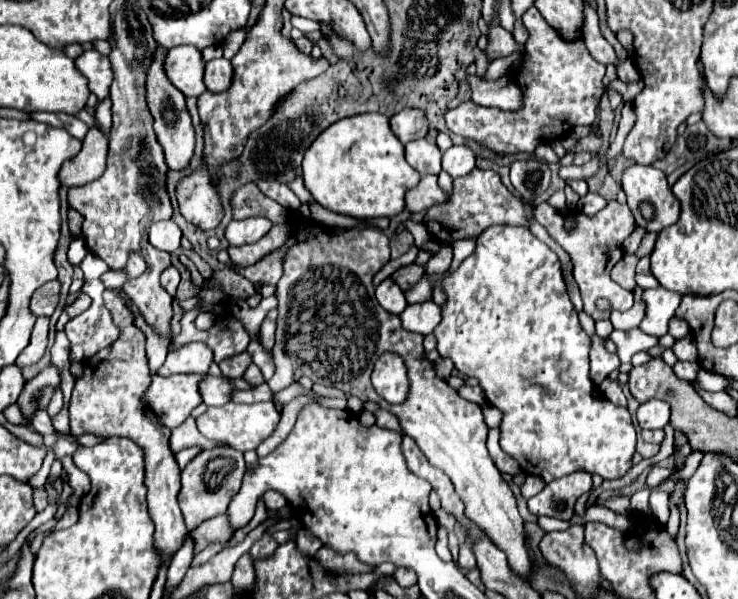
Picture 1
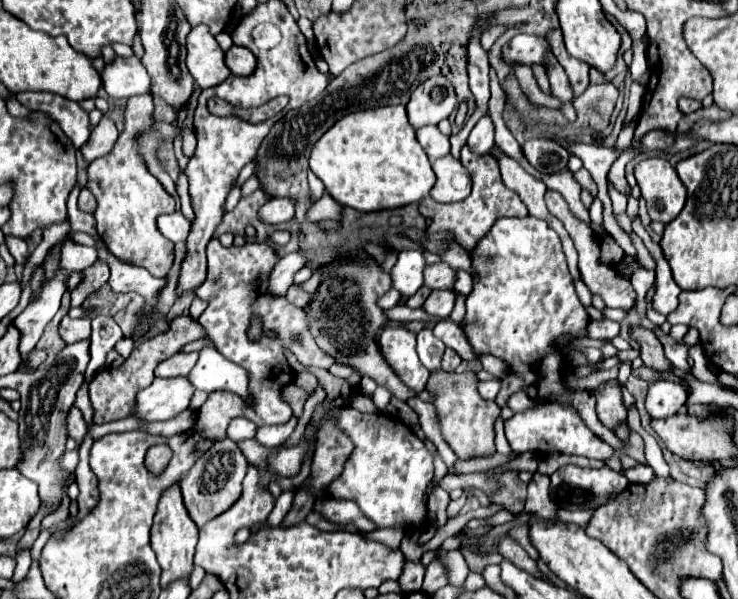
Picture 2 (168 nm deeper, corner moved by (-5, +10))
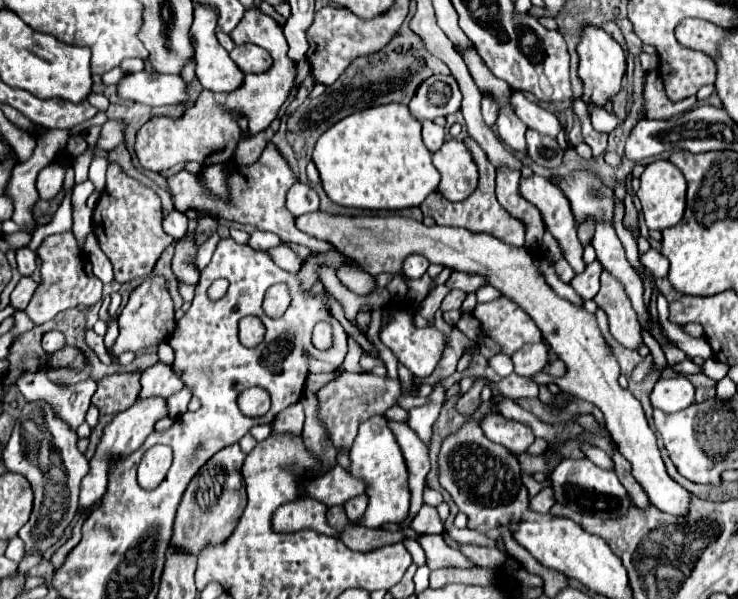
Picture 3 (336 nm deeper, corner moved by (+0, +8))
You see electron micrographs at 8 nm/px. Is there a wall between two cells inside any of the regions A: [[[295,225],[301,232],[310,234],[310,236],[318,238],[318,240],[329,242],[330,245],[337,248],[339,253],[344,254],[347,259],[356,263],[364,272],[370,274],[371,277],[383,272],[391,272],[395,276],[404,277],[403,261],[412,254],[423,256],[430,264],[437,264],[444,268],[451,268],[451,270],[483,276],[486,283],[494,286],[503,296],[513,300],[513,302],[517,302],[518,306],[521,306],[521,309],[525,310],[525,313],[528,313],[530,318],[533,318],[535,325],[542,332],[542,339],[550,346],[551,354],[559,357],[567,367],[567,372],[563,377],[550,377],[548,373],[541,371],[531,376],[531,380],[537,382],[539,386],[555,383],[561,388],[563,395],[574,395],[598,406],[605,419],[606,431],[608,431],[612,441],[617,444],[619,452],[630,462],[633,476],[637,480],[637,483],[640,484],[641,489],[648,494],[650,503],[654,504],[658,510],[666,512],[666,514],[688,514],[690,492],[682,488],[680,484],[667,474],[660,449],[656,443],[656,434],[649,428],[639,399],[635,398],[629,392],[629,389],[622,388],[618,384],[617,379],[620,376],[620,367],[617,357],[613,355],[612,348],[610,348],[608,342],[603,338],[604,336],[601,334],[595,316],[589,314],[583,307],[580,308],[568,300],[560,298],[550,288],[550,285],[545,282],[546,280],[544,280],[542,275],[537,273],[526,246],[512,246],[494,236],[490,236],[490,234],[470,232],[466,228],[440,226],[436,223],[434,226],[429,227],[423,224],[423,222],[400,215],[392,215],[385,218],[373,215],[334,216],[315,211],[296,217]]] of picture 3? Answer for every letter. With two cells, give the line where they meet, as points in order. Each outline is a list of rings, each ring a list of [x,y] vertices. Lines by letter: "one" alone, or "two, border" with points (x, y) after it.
A: one

